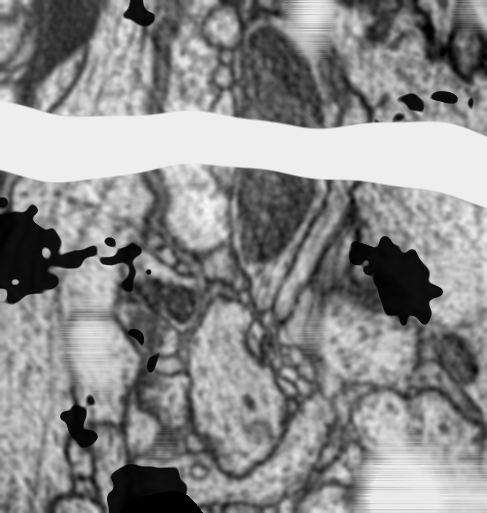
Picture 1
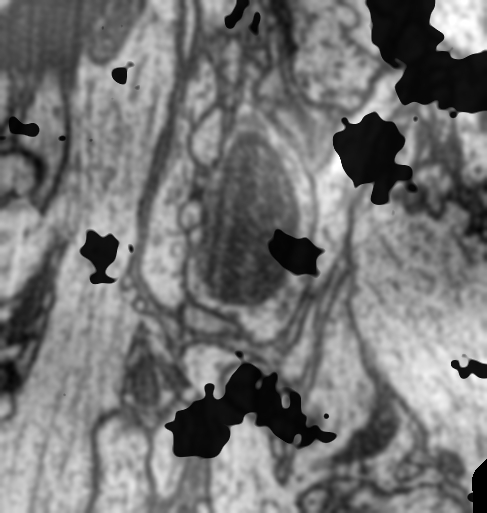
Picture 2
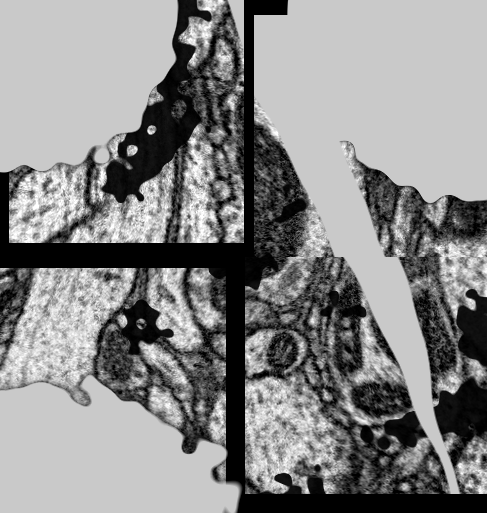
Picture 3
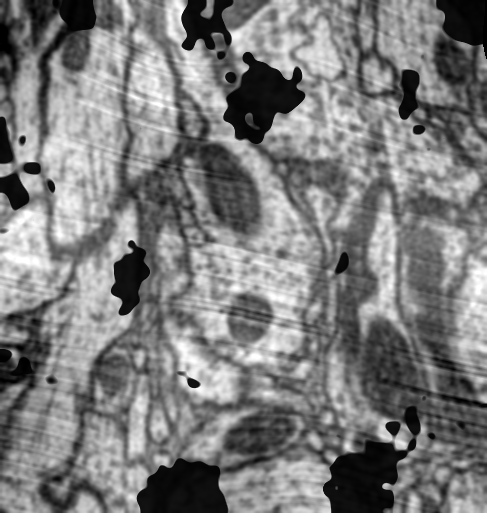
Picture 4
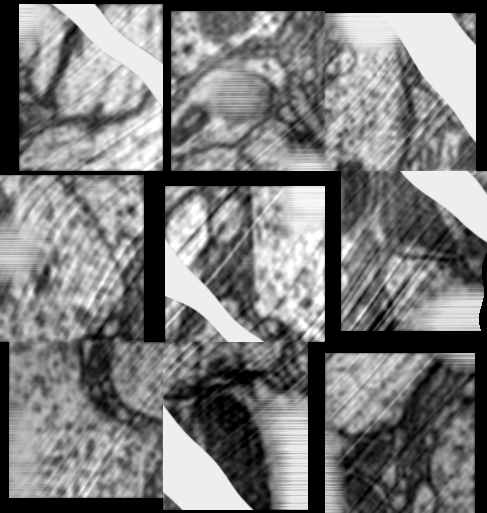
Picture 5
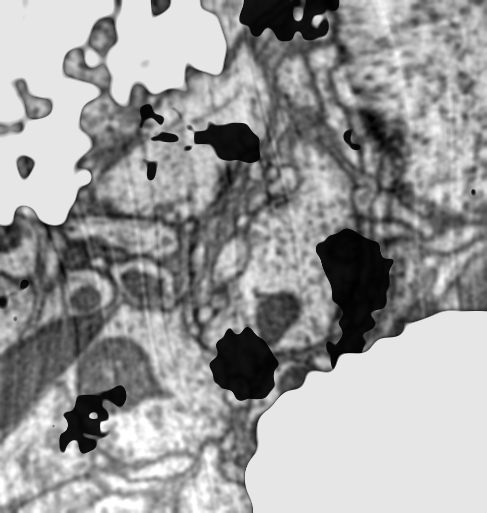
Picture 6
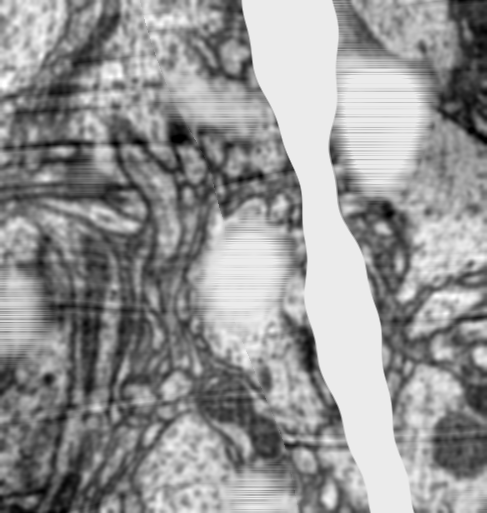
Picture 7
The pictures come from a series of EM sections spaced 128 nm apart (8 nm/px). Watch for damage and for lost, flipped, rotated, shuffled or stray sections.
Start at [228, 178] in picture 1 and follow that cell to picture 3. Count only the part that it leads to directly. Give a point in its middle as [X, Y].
[223, 190]

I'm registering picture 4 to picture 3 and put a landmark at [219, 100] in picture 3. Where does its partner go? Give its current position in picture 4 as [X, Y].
[186, 160]

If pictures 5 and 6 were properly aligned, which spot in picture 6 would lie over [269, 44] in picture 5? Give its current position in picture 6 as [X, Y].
[322, 329]

